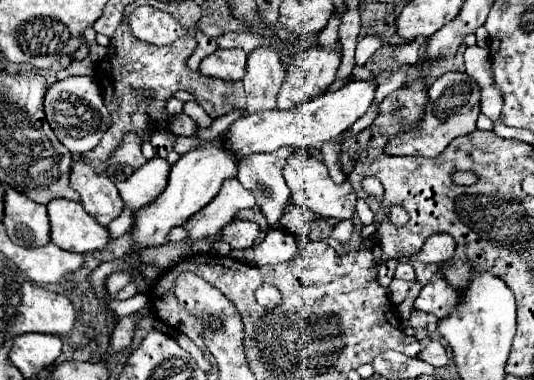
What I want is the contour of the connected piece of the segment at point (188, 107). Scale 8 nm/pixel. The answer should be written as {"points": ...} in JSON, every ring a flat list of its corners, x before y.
{"points":[[190,100,190,102,184,104,184,114,188,114,190,118,194,118,202,128,208,128,212,124,212,118,194,100]]}

